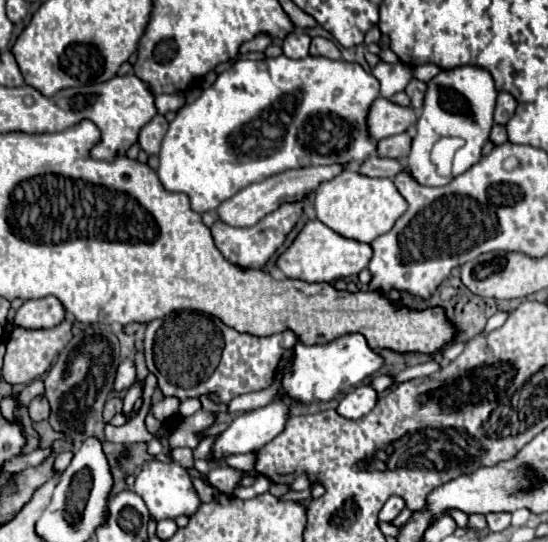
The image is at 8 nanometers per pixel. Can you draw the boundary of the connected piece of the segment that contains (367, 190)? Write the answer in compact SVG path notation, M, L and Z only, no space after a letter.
M346 168L336 178L322 182L314 192L316 218L344 238L358 242L372 242L386 234L396 220L406 212L406 200L390 178L368 178Z

